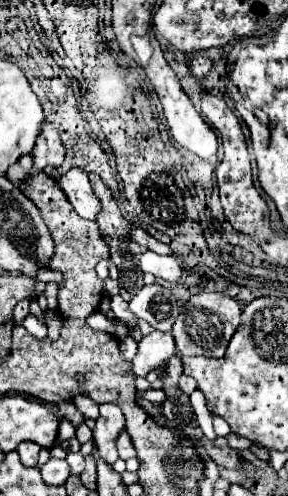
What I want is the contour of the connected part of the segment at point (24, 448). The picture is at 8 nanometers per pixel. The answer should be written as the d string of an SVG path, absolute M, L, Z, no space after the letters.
M21 442L21 444L17 446L17 452L19 452L19 456L21 456L21 462L23 462L23 466L37 466L39 450L41 450L41 446L39 446L39 444Z

